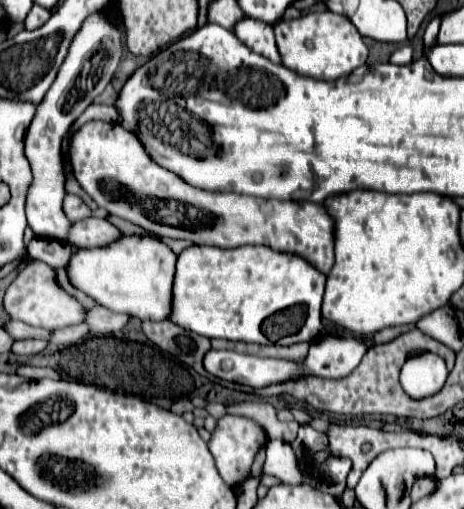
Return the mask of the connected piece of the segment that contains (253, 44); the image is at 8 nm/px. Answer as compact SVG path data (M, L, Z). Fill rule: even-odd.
M246 17L240 23L236 23L234 33L254 53L270 59L272 63L282 63L278 49L276 49L276 43L274 43L274 31L268 23Z

